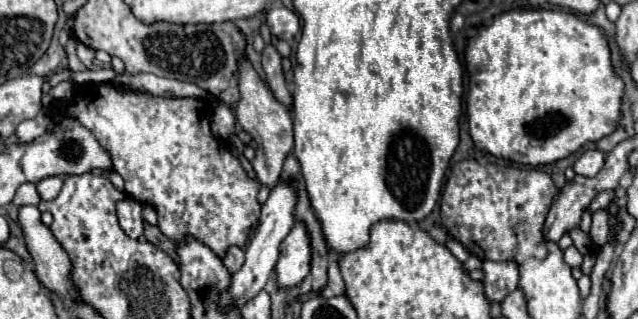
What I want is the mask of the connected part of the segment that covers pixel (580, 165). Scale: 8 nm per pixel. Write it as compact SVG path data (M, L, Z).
M589 149L585 151L573 165L577 175L585 175L585 177L595 177L599 173L599 169L603 167L605 161L605 153L597 151L597 149Z

